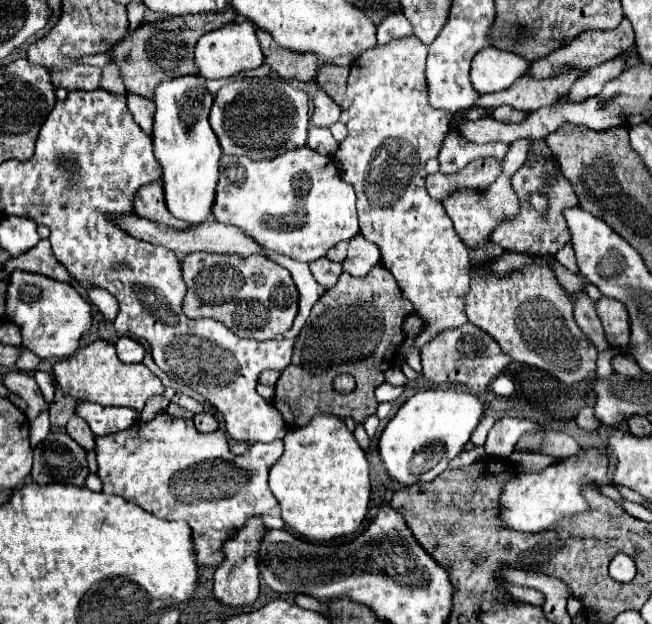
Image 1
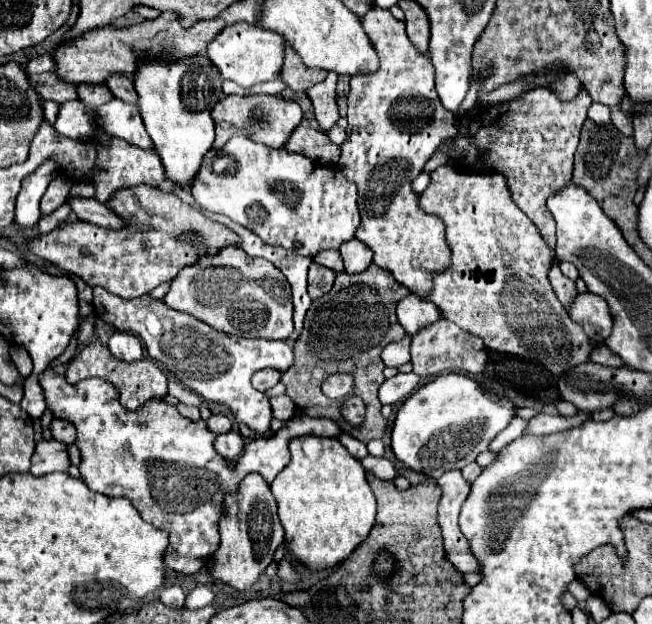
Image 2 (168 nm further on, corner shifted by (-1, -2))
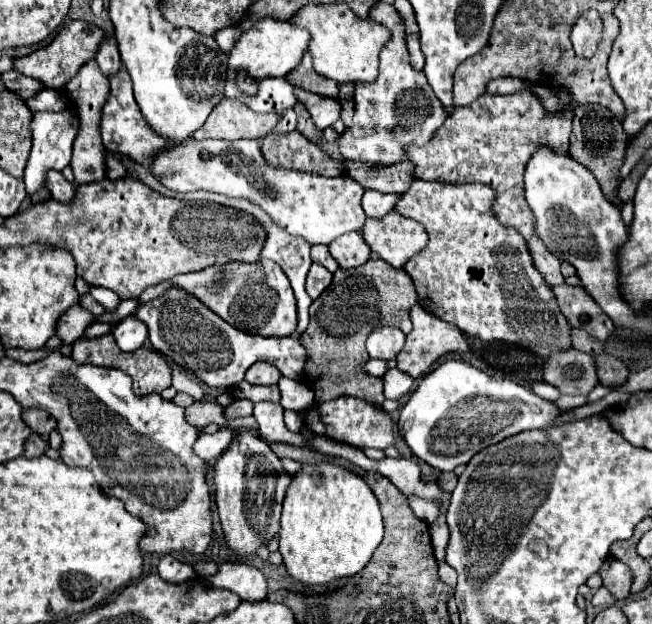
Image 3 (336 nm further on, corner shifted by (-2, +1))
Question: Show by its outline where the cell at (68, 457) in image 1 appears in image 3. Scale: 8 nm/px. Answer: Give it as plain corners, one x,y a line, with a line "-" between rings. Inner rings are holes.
30,435
30,439
26,441
26,451
24,451
24,457
26,459
34,459
34,457
42,457
46,451
48,451
50,443
44,441
40,435

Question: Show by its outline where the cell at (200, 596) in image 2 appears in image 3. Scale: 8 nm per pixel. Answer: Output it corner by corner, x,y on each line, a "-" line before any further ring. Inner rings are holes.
224,563
212,577
204,577
204,585
234,591
244,601
262,601
266,597
264,575
248,563

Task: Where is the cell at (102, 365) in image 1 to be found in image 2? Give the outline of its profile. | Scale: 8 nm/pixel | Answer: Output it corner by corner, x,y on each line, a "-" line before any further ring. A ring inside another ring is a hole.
93,342
93,344
87,344
71,362
69,362
69,368
67,368
67,380
69,382
79,382
79,380
85,380
85,378
93,378
93,376
99,376
99,378
105,378
105,380
111,380
119,394
121,394
121,402
123,406
127,406
129,410
137,410
145,400
149,398
163,398
167,394
167,376
165,372
159,368
159,364
151,358
145,358
145,360
133,360
133,362
125,362
125,360
119,360
115,358
109,348
101,342

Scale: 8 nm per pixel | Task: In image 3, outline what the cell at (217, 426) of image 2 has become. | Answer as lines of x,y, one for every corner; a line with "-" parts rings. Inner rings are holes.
236,399
232,405
228,405
224,409
224,417
228,421
238,419
238,417
248,417
248,415
252,415
252,407
254,407
252,401
248,401
248,399

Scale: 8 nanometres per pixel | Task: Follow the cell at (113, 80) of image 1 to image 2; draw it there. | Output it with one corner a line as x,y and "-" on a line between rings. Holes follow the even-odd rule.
77,84
77,96
89,108
97,108
113,98
113,94
109,94
109,88
105,84

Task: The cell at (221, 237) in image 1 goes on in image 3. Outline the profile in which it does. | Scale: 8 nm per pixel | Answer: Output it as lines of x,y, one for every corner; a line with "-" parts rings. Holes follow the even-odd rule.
50,171
48,173
48,181
46,181
46,187
50,189
52,197
60,203
70,203
76,195
76,183
68,183
62,173
58,171

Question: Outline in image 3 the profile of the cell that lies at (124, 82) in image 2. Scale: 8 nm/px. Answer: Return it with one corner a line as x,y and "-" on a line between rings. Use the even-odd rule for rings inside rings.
108,39
100,45
98,55
96,55
96,63
100,67
100,71
110,77
116,75
122,69
122,61
120,61
120,53
118,53
118,45
114,39

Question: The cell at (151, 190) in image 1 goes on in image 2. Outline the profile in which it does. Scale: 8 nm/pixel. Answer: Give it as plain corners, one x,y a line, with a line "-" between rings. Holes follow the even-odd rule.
141,184
117,190
105,206
125,222
121,230
67,220
49,234
27,238
29,248
39,258
79,276
89,286
101,286
121,298
139,298
155,286
171,282
181,268
197,264
199,258
239,244
239,236
233,230
209,220
205,214
181,202
175,194
165,194
161,188

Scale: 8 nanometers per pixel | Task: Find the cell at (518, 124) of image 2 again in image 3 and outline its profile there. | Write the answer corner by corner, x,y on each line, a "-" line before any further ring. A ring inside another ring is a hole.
526,89
514,95
484,93
466,107
454,107
452,115
424,147
408,147
408,159
416,165
418,179
442,179
448,183
480,181
492,185
498,193
494,203
496,217
500,223
522,233
536,269
550,285
564,283
564,277
560,275
560,259
542,243
542,239
538,239
538,235
534,235
534,215
530,215
530,207
526,207
522,179
526,163
538,151
538,147
550,147
552,151
568,153
572,117
574,113
570,107
558,113
546,111
542,99

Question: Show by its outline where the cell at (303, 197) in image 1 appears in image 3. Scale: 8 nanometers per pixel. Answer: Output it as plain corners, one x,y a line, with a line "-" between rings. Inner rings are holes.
236,139
236,141
186,141
178,147
162,149
150,169
154,177
172,191
212,191
226,197
246,199
266,211
278,227
290,235
306,239
310,245
330,245
344,233
360,231
366,213
362,209
364,187
350,175
326,177
310,171
286,171
286,167
270,167
262,159
258,141

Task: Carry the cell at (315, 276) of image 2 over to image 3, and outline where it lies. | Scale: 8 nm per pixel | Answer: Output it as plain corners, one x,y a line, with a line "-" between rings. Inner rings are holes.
312,263
306,279
306,293
310,295
310,299
316,299
330,283
332,283
332,273
326,267

